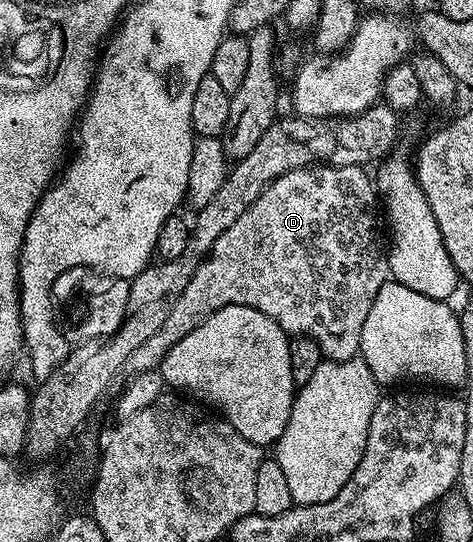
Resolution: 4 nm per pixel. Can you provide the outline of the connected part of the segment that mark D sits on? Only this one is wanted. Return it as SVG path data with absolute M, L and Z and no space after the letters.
M324 163L309 165L306 169L294 169L281 175L273 183L269 183L269 187L265 187L265 191L261 191L261 195L247 208L245 215L241 215L241 219L237 219L237 223L233 223L233 227L229 227L229 231L225 231L217 239L217 243L213 243L211 252L200 260L193 279L189 279L189 287L185 287L185 291L181 291L177 303L173 303L173 311L169 311L169 319L165 319L165 323L161 323L160 329L149 339L145 339L145 343L141 343L141 347L137 347L137 351L133 351L133 355L129 355L125 366L126 372L134 375L150 369L158 370L159 364L162 363L169 347L173 347L173 343L177 343L185 335L189 335L189 331L193 331L193 327L205 323L205 319L209 319L209 315L221 311L221 307L229 307L230 305L253 307L257 311L261 311L261 315L269 315L269 319L277 322L283 328L284 333L313 339L321 347L326 360L352 360L359 352L361 327L365 327L365 318L369 316L369 307L373 307L373 299L377 299L377 291L381 291L381 287L389 279L387 249L384 238L383 241L379 238L379 225L381 229L381 213L377 208L377 190L373 184L372 174L364 166Z

